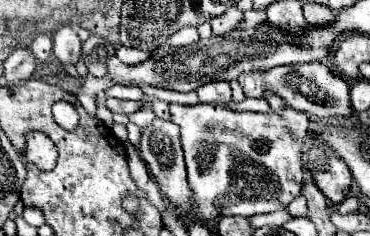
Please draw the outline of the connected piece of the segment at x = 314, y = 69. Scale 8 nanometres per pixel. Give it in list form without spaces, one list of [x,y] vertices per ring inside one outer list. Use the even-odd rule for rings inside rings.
[[[306,62],[306,64],[290,64],[290,66],[276,66],[270,72],[256,74],[256,72],[246,72],[238,76],[238,84],[242,86],[246,98],[242,102],[230,102],[230,108],[238,108],[238,110],[254,110],[254,112],[268,112],[270,106],[268,102],[262,98],[264,96],[264,86],[268,86],[270,90],[274,90],[284,102],[286,106],[294,108],[294,110],[302,110],[308,112],[312,116],[310,122],[318,120],[318,118],[346,118],[352,114],[352,104],[350,104],[350,84],[340,78],[338,74],[332,72],[332,68],[328,68],[322,62]]]

